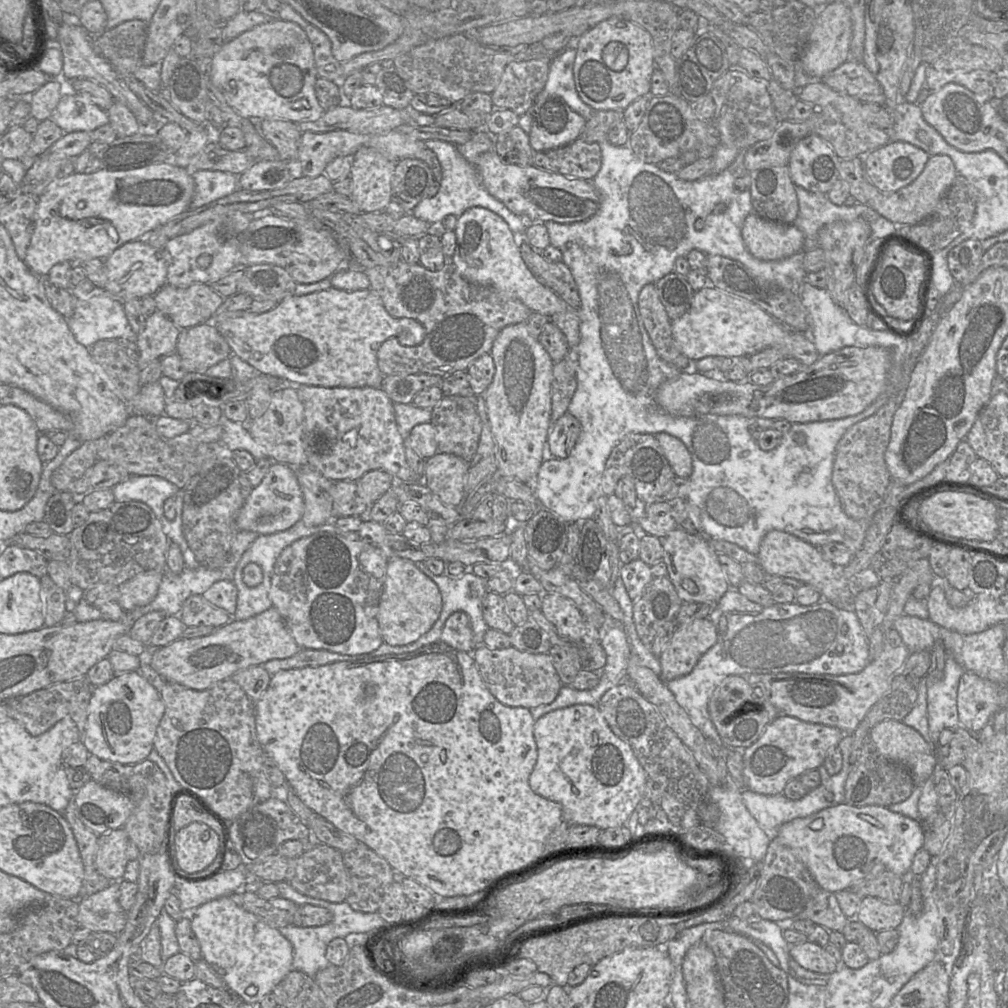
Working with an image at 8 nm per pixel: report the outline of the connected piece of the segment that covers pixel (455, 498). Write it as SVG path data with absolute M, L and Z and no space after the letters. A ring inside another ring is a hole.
M437 452L425 460L423 482L444 504L457 506L463 498L467 470L464 459Z

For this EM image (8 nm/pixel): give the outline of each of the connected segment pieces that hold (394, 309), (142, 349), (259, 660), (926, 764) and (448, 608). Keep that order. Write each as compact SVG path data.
M351 259L348 270L364 273L371 290L382 299L386 311L394 318L410 318L418 321L425 329L425 337L417 346L403 346L397 338L384 341L377 351L379 370L386 375L429 374L449 376L457 371L466 371L479 357L489 354L495 338L506 326L524 323L533 312L521 301L492 286L478 285L462 277L451 262L446 262L439 271L431 271L419 264L408 264L403 260L390 266L365 268Z
M159 311L148 316L143 330L135 338L139 350L137 365L140 370L151 361L174 353L180 330Z
M271 607L247 620L232 619L208 636L178 639L157 648L150 665L167 682L193 690L205 690L230 679L239 670L262 666L269 660L291 657L300 649L279 613Z
M902 721L879 722L871 727L869 737L881 755L909 769L915 786L921 786L938 766L931 744Z
M416 563L420 571L430 578L439 588L441 596L442 596L442 610L440 613L440 617L436 621L436 623L432 626L432 628L422 635L415 642L412 642L403 646L391 646L383 642L375 651L370 654L362 654L368 656L380 656L386 654L404 654L408 652L413 652L423 646L427 646L436 642L439 642L440 635L445 624L447 618L454 612L465 612L468 614L470 618L470 625L472 628L472 632L474 635L474 644L476 647L479 647L483 644L484 635L486 631L489 629L489 626L486 624L483 613L482 613L482 599L489 589L487 587L487 580L485 578L476 576L472 573L464 573L460 577L447 577L443 575L433 575L429 571L427 571L422 563Z

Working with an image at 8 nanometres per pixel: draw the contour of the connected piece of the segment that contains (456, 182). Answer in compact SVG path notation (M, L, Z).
M426 140L425 145L436 155L442 170L439 181L440 188L432 198L421 200L411 215L430 224L441 222L447 215L461 216L467 209L482 207L488 209L505 220L509 228L516 235L524 236L527 226L518 215L512 213L501 201L493 197L483 185L476 167L469 163L457 150L457 146L438 140Z

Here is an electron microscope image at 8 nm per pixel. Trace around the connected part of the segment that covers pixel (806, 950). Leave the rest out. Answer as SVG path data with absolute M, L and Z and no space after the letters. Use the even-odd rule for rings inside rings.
M815 943L790 945L789 953L806 970L819 974L831 974L838 970L835 959L823 947Z

